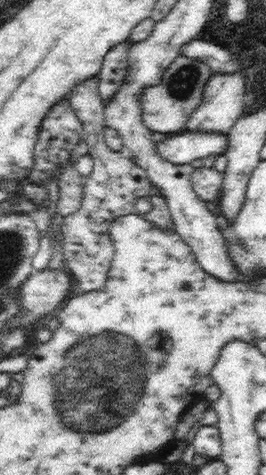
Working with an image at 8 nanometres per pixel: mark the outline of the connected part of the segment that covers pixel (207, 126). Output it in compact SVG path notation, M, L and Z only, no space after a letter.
M242 73L210 75L201 105L191 113L183 131L229 133L245 111L246 81Z

